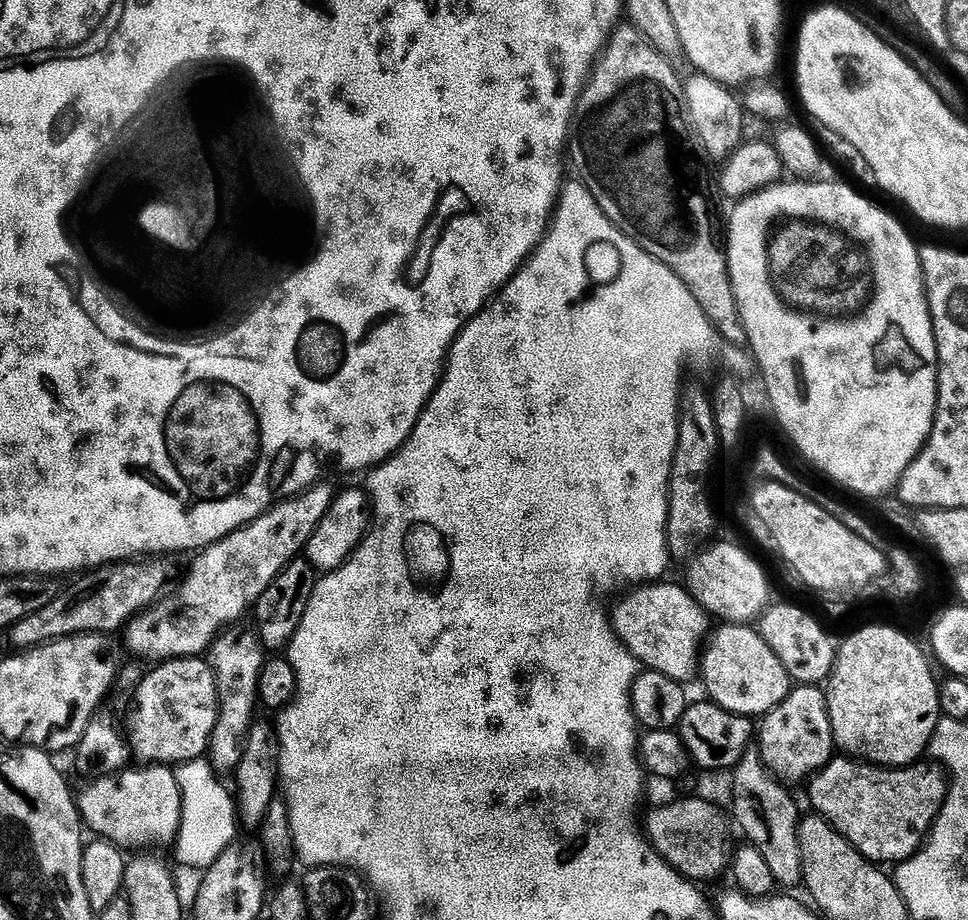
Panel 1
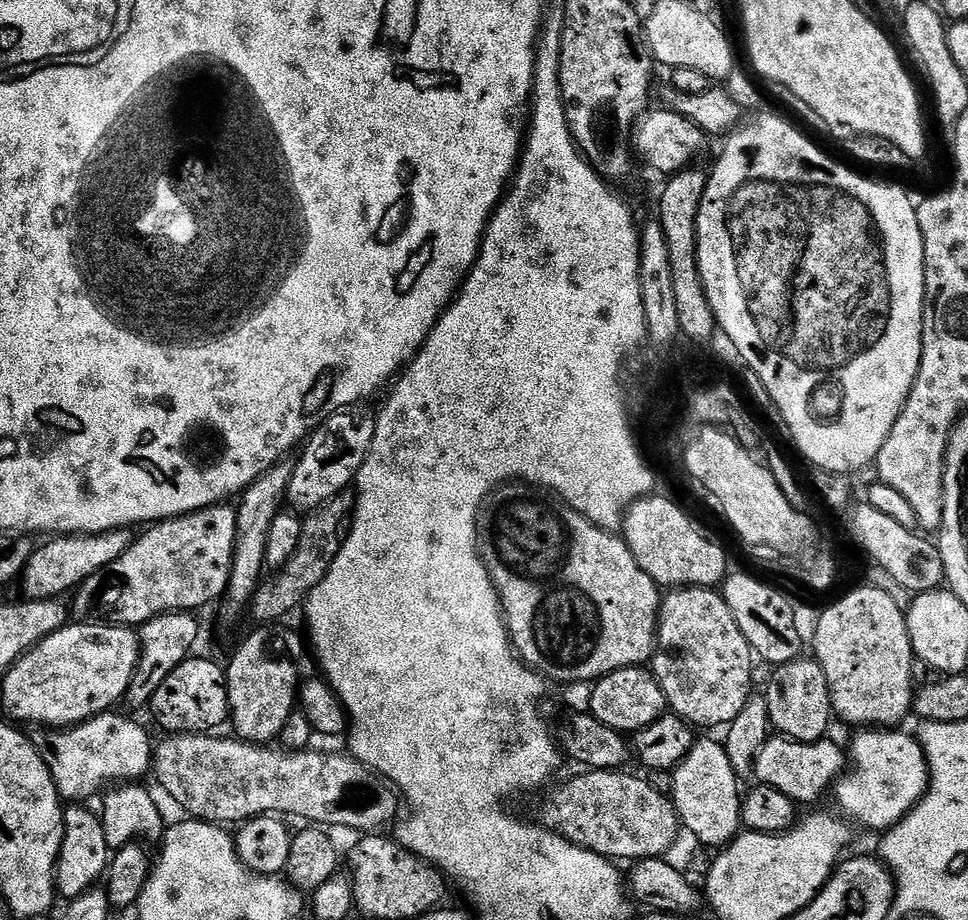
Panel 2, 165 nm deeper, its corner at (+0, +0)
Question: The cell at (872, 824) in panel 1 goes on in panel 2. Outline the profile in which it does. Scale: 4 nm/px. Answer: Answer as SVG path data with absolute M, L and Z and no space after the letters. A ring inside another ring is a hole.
M772 738L761 750L754 772L759 776L761 785L777 788L782 794L788 795L801 805L812 804L828 787L829 791L837 783L838 777L845 771L844 756L846 760L845 749L843 752L832 738L819 740L817 744L803 744L787 738Z

